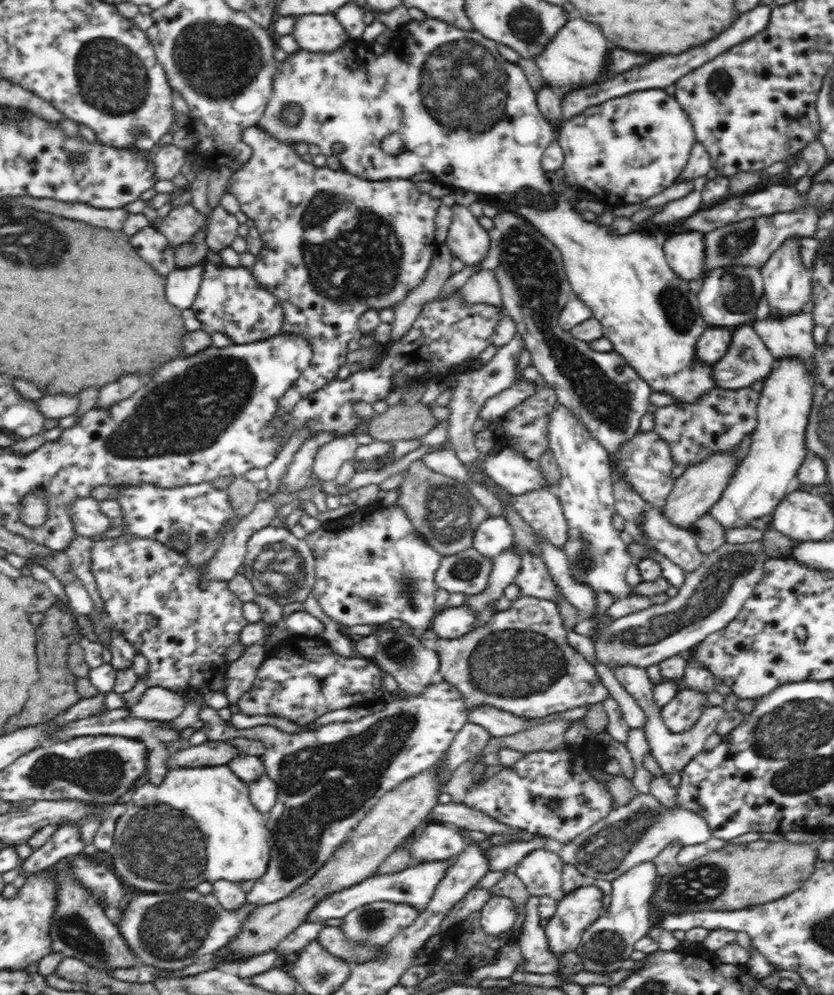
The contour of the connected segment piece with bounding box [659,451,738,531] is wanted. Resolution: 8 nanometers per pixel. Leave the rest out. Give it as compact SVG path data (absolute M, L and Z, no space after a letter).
M734 451L732 453L715 453L708 456L707 460L701 464L690 466L682 476L675 480L674 488L666 499L667 503L659 509L659 512L670 521L672 526L691 531L692 524L700 516L708 514L710 508L720 500L722 492L727 488L737 468L738 460Z

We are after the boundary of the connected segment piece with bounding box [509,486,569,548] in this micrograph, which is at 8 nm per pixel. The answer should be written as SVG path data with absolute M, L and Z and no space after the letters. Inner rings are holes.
M555 489L526 492L509 498L514 510L548 543L562 548L568 543L569 528Z

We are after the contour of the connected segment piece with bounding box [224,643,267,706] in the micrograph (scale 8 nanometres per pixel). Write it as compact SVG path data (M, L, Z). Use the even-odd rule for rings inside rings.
M260 643L247 646L241 657L228 665L224 693L230 705L236 706L242 694L252 688L258 667L266 658L266 651Z

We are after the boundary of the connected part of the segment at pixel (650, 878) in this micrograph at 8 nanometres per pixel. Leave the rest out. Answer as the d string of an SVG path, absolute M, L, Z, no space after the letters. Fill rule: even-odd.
M648 861L640 865L633 866L628 872L622 873L616 881L612 881L612 903L606 912L601 912L599 918L582 934L581 944L575 951L584 963L583 970L595 973L610 973L619 970L625 960L630 959L635 951L634 945L643 937L648 935L652 928L653 912L651 899L657 890L659 875L656 873L654 861Z

